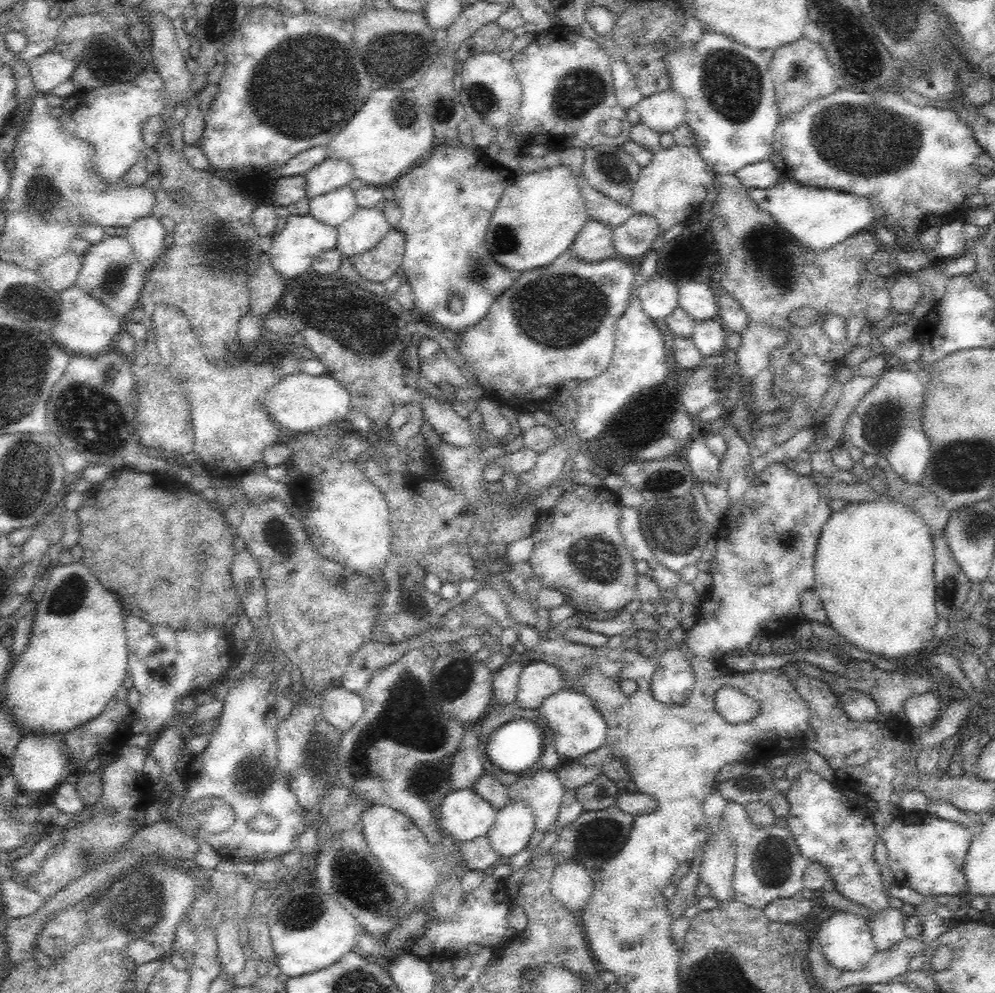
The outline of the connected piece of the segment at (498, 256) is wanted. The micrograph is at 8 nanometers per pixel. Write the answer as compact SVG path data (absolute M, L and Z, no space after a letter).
M561 164L551 168L542 167L538 171L515 176L509 186L504 189L490 217L485 241L496 263L517 275L524 270L549 266L572 246L578 231L588 219L586 205L577 178L572 171Z

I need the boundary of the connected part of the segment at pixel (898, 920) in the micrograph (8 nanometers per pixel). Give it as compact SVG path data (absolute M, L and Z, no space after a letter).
M893 907L882 910L882 912L873 911L873 913L874 915L869 921L870 932L875 949L877 952L882 952L892 948L894 944L898 944L905 937L906 913Z

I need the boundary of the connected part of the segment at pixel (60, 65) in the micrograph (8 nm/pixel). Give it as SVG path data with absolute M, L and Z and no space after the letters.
M50 49L33 58L29 67L36 90L49 94L56 86L71 80L76 64L69 56Z

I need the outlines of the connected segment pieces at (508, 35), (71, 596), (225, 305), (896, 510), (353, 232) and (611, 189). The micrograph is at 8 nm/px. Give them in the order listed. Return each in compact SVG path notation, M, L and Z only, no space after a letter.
M495 22L482 26L462 42L455 56L459 60L466 60L478 52L501 52L512 47L512 42L520 32L504 30Z
M82 560L63 566L52 564L49 573L43 597L35 603L32 636L26 649L17 656L7 672L4 682L6 694L1 707L9 712L19 729L24 728L27 733L58 736L96 718L111 698L116 696L116 692L123 692L129 650L125 633L125 608L117 594L106 590Z
M156 141L153 148L157 150L158 172L164 177L154 191L155 203L151 215L157 219L167 216L175 222L172 232L174 242L170 248L165 248L162 257L147 272L136 308L144 309L145 316L152 316L157 304L170 304L178 308L190 319L191 325L195 328L207 361L216 366L226 356L228 345L238 340L240 320L250 310L248 284L255 274L260 254L271 245L271 237L258 234L252 222L252 213L256 206L250 206L246 204L246 198L232 194L232 188L226 180L222 180L212 170L192 168L187 163L183 149L176 150L170 143L163 146L160 141Z
M874 498L868 502L848 503L842 510L832 513L830 520L822 528L822 534L818 540L817 554L814 562L815 581L811 589L816 593L816 596L822 601L822 606L826 611L829 625L838 632L842 640L846 640L849 644L860 650L865 650L873 656L880 654L884 658L897 658L900 656L908 656L908 654L918 653L920 650L936 649L939 646L940 640L934 637L934 625L938 618L936 611L936 585L935 572L933 564L934 557L934 541L930 528L922 522L913 510L906 508L903 504L889 498Z
M360 208L337 226L336 250L342 257L353 258L372 250L391 229L382 210L374 208Z
M623 145L584 149L582 176L594 190L618 204L630 204L633 186L641 170Z

